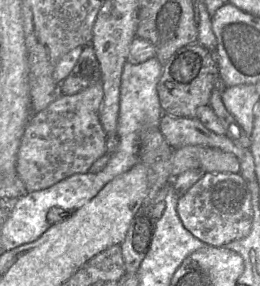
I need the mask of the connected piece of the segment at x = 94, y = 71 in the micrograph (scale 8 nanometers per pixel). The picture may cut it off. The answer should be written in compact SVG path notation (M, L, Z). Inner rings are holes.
M85 45L78 61L70 74L61 82L60 92L74 95L101 80L101 71L95 51L91 45Z

